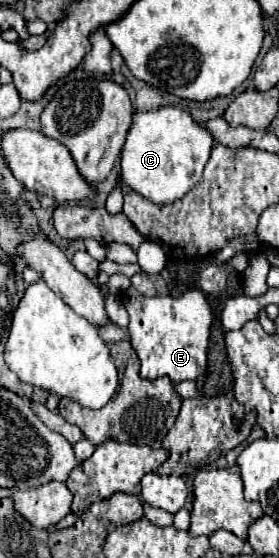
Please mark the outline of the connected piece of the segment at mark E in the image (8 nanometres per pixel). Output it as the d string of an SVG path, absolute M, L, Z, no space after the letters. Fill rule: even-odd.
M129 287L121 295L121 303L127 309L131 323L131 347L141 361L141 377L157 379L169 377L173 383L195 381L207 369L207 345L209 329L213 321L211 307L199 289L187 291L181 297L145 297Z

